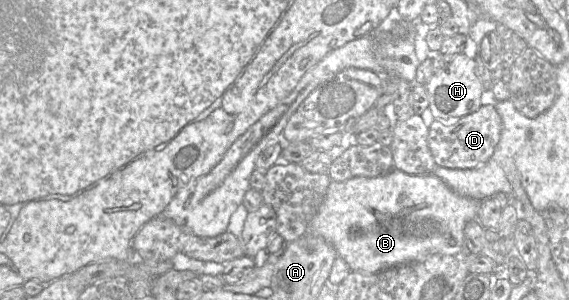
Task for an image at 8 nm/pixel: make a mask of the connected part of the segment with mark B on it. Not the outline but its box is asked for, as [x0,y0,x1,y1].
[310,168,481,273]

